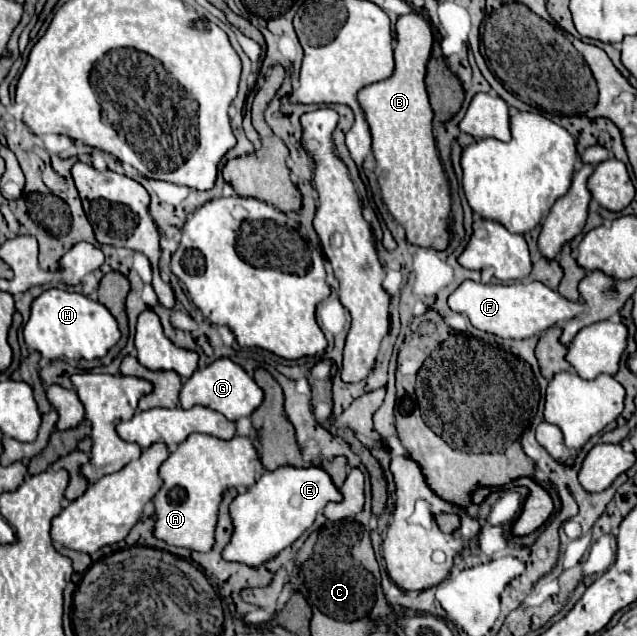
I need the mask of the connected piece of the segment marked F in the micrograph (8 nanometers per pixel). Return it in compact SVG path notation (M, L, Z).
M465 281L449 297L449 307L457 313L467 315L473 327L497 335L501 339L527 339L541 335L555 323L569 321L583 311L581 303L567 301L557 291L549 289L539 281L517 285L483 285L475 281Z

